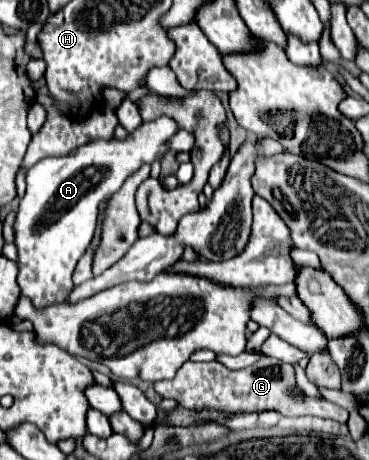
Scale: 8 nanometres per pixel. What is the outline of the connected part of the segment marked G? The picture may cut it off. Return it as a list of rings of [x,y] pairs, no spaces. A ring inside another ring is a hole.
[[[261,356],[255,364],[229,370],[219,362],[191,362],[187,360],[173,380],[155,382],[157,394],[161,398],[173,398],[183,408],[227,408],[227,412],[263,412],[275,410],[283,416],[319,416],[319,418],[333,418],[339,422],[349,420],[349,410],[337,406],[325,398],[309,400],[309,398],[295,398],[289,394],[289,388],[295,384],[295,370],[291,364],[283,364],[275,358]]]

